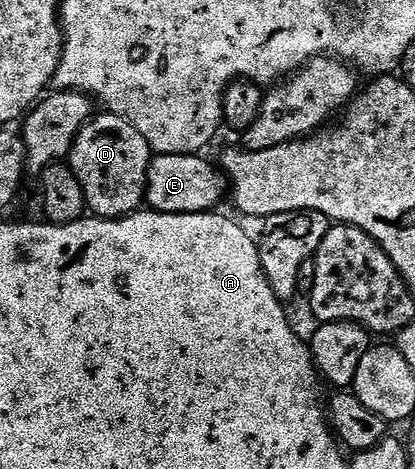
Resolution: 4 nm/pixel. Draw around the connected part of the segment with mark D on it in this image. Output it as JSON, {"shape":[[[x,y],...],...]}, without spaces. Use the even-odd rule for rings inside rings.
{"shape":[[[109,113],[95,114],[76,137],[68,165],[84,189],[87,208],[100,219],[121,219],[146,203],[146,182],[152,152],[148,141],[127,119]]]}

